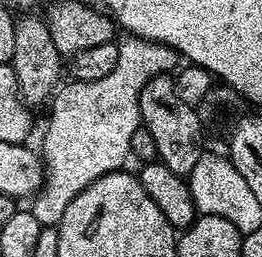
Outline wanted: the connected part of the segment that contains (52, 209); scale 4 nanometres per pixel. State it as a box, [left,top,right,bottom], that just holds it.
[29,37,181,227]

